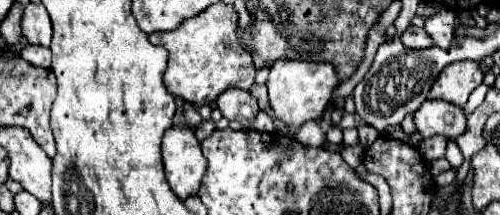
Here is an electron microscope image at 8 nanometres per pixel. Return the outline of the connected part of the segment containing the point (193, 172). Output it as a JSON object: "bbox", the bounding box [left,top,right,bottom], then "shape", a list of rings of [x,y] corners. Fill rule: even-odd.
{"bbox":[161,125,207,199],"shape":[[[171,125],[163,135],[161,155],[173,193],[181,199],[195,195],[207,169],[207,159],[193,129],[189,125]]]}

